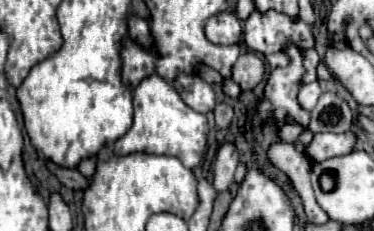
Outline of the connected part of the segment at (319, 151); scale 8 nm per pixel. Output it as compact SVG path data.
M347 130L343 134L313 134L311 144L307 146L307 156L311 162L323 162L325 158L335 158L350 153L355 149L356 136Z

